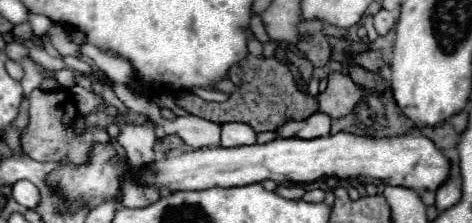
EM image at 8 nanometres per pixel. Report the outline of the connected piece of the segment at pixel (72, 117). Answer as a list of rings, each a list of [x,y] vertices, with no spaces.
[[[40,89],[30,93],[30,109],[28,109],[28,125],[20,137],[20,145],[28,157],[34,161],[58,161],[62,157],[70,157],[74,165],[86,165],[90,159],[90,151],[96,143],[110,143],[110,135],[104,129],[84,131],[82,135],[74,135],[72,123],[78,119],[76,105],[72,93],[68,89],[42,93]]]

